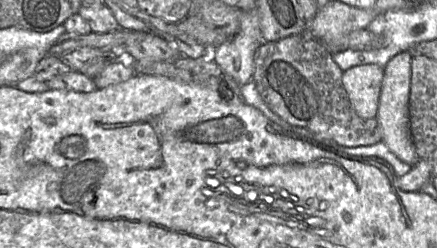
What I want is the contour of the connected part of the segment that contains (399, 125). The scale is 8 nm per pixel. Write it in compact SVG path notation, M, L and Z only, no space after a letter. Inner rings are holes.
M408 51L401 52L386 64L376 119L381 129L382 141L401 161L414 166L420 159L415 151L409 122L412 55Z

